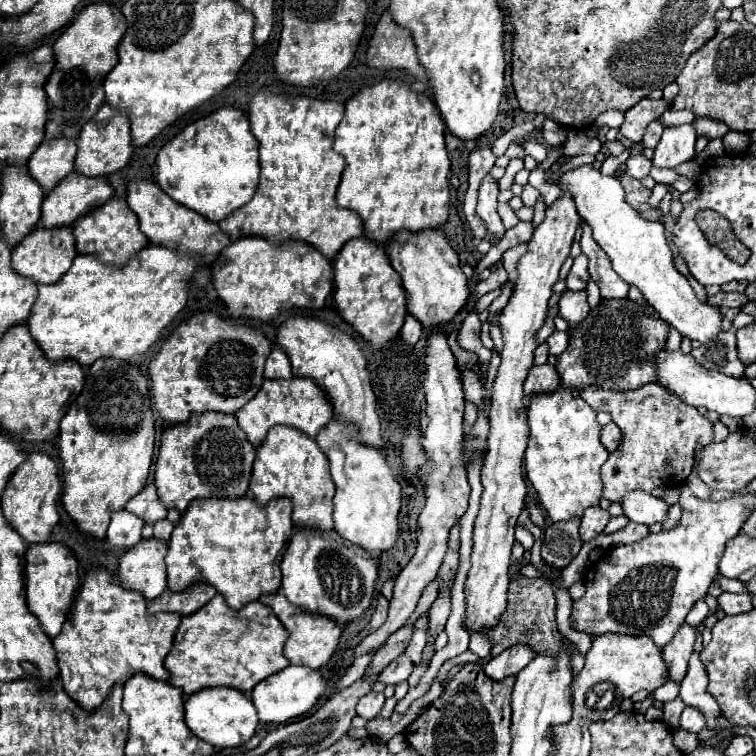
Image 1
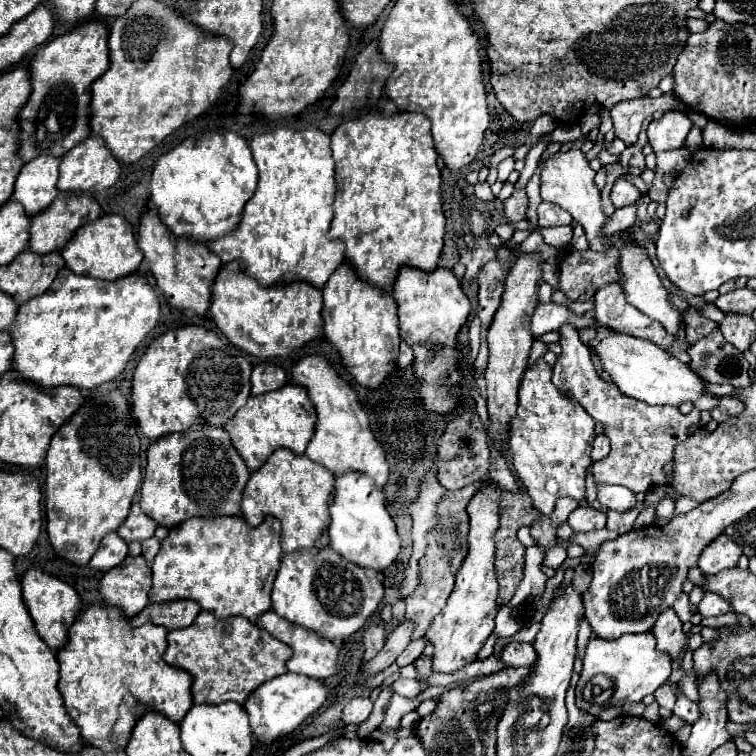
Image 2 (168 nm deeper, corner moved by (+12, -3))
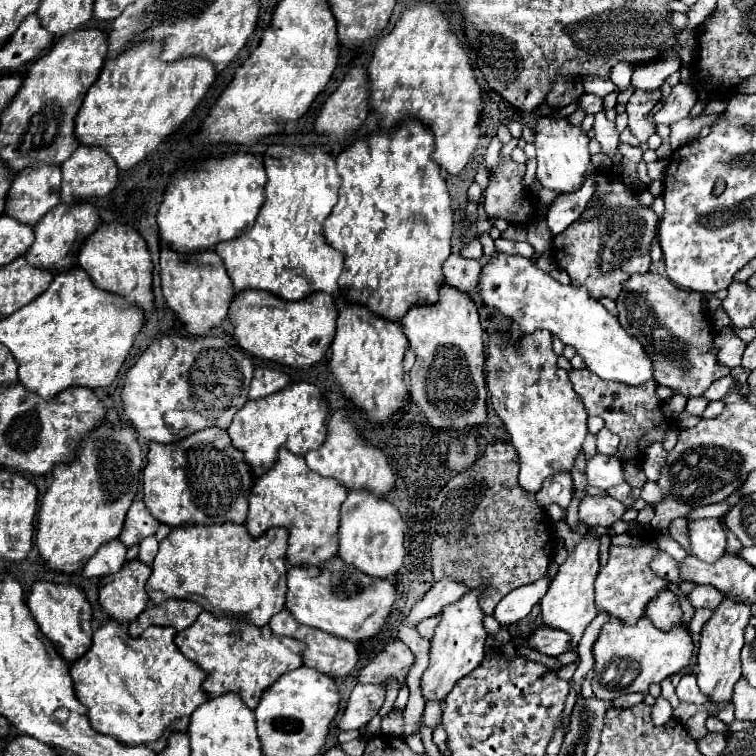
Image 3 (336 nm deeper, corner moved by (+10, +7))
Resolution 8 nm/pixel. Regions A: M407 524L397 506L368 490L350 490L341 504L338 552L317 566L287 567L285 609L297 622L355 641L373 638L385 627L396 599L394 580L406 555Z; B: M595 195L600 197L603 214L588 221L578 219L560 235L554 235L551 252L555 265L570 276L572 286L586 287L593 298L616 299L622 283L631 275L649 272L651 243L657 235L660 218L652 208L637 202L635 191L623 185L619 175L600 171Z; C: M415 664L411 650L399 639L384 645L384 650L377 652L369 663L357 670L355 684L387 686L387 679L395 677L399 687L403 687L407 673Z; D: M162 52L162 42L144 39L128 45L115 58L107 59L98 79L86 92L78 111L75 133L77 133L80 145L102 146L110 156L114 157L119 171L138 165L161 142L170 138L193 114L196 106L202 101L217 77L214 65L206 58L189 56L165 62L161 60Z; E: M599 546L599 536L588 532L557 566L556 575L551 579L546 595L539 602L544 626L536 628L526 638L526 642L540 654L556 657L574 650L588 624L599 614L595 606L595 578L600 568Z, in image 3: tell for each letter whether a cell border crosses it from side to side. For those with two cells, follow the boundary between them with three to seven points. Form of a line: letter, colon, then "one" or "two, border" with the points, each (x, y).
A: two, border (336, 555), (339, 555), (346, 562), (349, 562), (365, 573), (375, 577), (392, 578)
B: one
C: one
D: one
E: two, border (544, 625), (560, 629), (568, 638), (571, 649)

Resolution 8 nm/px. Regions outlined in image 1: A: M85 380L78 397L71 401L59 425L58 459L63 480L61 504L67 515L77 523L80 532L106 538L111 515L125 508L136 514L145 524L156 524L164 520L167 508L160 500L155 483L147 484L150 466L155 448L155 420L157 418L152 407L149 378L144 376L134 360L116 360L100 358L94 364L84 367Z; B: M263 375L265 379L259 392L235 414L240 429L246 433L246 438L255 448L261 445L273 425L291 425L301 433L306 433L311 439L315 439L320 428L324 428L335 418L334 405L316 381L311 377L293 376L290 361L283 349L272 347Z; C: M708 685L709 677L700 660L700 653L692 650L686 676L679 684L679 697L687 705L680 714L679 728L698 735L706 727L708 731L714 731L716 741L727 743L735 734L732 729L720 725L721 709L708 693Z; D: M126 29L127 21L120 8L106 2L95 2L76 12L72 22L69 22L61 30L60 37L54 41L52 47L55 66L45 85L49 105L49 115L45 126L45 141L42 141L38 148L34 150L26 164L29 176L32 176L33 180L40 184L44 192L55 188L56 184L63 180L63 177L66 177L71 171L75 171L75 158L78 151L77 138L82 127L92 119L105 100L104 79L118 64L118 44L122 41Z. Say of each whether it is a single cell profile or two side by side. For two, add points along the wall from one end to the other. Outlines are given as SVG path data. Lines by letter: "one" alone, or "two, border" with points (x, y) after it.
A: two, border (147, 484), (124, 505), (125, 507)
B: one
C: two, border (687, 706), (694, 706), (702, 714), (705, 726)
D: two, border (76, 138), (63, 135), (45, 140)

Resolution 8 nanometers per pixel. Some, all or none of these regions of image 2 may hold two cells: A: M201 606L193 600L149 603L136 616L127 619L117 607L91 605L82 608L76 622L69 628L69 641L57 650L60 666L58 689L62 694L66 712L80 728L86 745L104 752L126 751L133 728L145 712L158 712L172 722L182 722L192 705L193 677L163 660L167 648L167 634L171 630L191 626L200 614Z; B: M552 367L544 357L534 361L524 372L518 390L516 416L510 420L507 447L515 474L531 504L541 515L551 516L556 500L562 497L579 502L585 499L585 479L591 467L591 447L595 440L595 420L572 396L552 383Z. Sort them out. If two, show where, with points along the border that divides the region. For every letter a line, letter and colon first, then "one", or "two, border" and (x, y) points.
A: two, border (129, 619), (128, 623), (132, 627), (150, 622), (165, 627), (168, 631)
B: one

